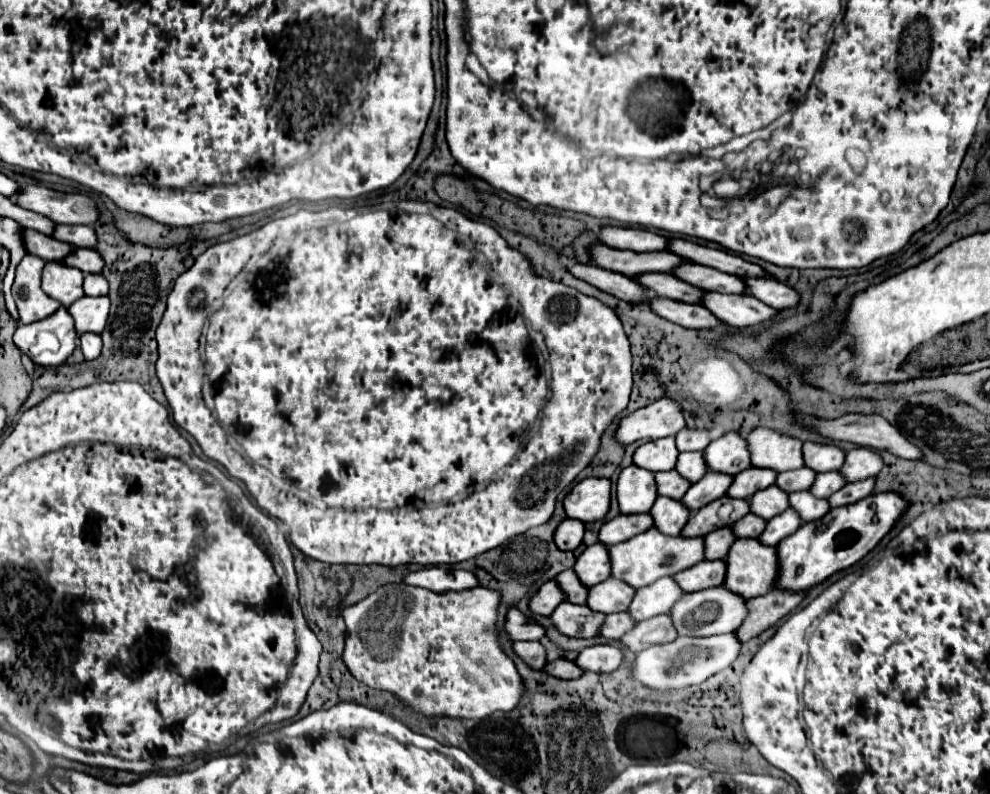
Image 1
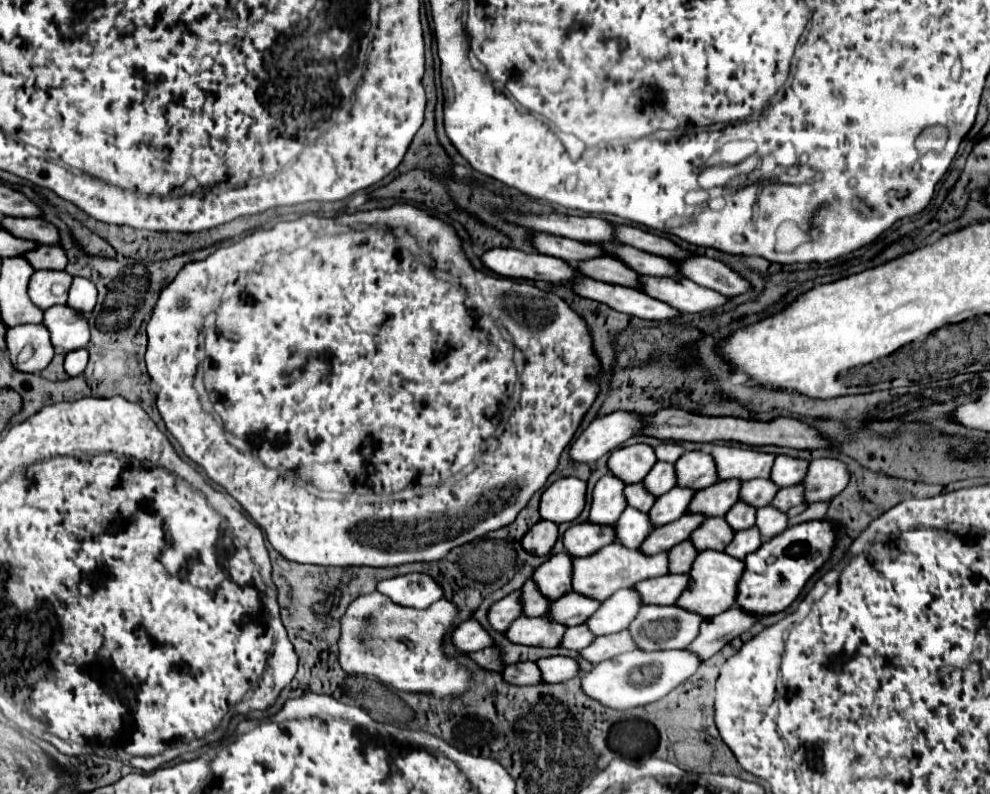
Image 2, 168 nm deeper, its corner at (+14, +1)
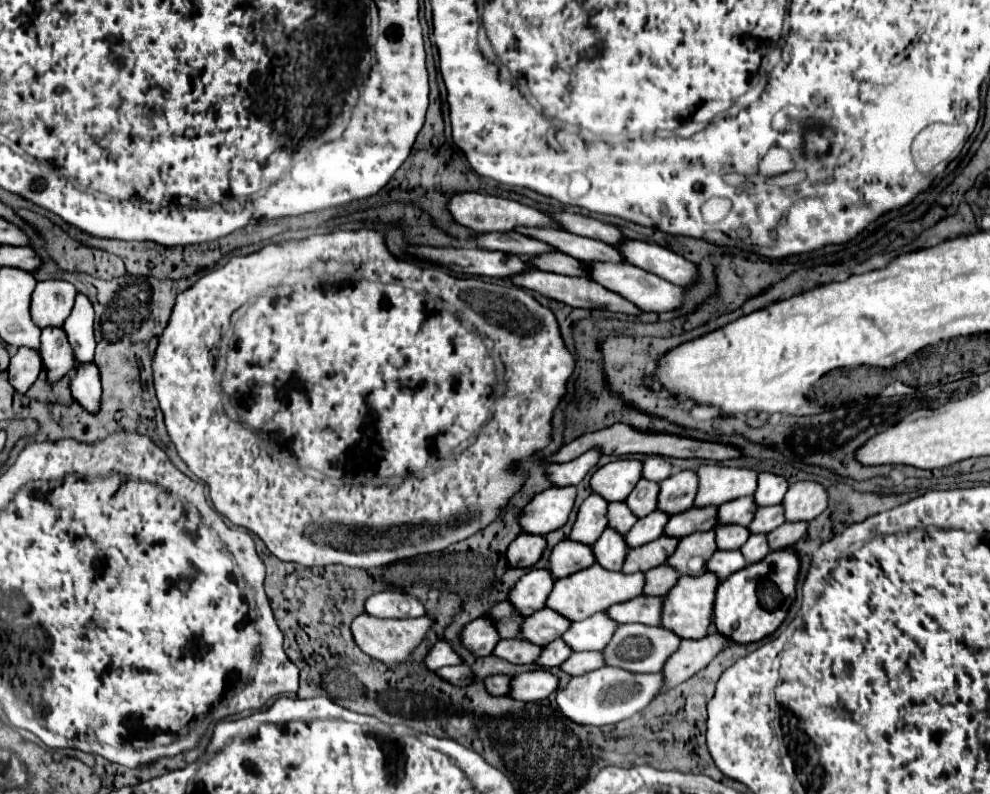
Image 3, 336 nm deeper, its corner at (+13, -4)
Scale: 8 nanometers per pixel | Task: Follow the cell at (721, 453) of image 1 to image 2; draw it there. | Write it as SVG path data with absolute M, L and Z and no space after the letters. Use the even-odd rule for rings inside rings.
M703 450L685 452L675 462L675 470L677 470L677 484L689 486L693 490L701 490L705 486L711 486L719 478L713 456Z

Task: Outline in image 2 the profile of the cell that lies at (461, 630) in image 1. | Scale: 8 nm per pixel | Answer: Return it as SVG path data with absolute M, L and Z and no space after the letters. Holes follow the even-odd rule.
M381 592L363 594L357 600L353 600L347 612L341 616L339 664L347 676L359 676L359 674L375 676L379 682L395 690L427 692L441 698L459 698L471 690L471 670L443 652L443 638L447 632L451 632L453 620L457 618L457 614L459 614L459 608L447 598L433 602L425 610L417 610L417 608L397 606Z

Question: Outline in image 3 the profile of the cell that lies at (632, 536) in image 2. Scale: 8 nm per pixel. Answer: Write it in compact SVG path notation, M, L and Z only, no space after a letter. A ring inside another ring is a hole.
M608 529L592 545L596 563L608 571L620 571L626 551L628 551L628 547L626 547L622 535L614 535L614 531L608 531Z

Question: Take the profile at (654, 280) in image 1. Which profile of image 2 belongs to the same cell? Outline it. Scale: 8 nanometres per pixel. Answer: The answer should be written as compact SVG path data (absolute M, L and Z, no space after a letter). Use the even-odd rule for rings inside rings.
M605 256L605 258L593 258L589 262L579 262L577 270L583 276L589 276L593 280L619 284L619 286L629 286L629 288L637 288L637 290L643 288L637 272L631 270L627 264L623 264L617 258Z

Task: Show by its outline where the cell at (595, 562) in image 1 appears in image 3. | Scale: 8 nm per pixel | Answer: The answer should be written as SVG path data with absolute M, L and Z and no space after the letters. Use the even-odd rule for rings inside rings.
M532 569L512 587L508 601L518 615L528 617L546 605L546 595L550 595L552 585L554 579L546 569Z

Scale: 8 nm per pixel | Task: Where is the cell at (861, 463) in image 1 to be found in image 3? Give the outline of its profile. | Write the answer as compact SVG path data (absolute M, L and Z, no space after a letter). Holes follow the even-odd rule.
M798 481L788 487L782 499L786 523L812 521L828 507L826 489L814 481Z

